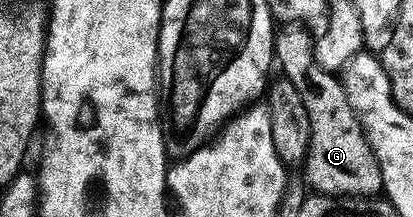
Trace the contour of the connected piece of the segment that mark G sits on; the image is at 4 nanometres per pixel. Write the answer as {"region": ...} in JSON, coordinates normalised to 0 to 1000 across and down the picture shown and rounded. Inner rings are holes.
{"region":[[[695,106],[668,147],[663,276],[685,313],[683,350],[729,438],[729,475],[738,475],[738,512],[748,512],[748,585],[753,590],[753,673],[743,700],[738,783],[743,834],[763,889],[792,889],[799,908],[903,908],[925,876],[923,770],[903,714],[903,677],[874,585],[869,539],[855,512],[845,456],[831,415],[831,378],[804,323],[780,318],[763,267],[763,221],[753,194],[753,157],[722,106]]]}

